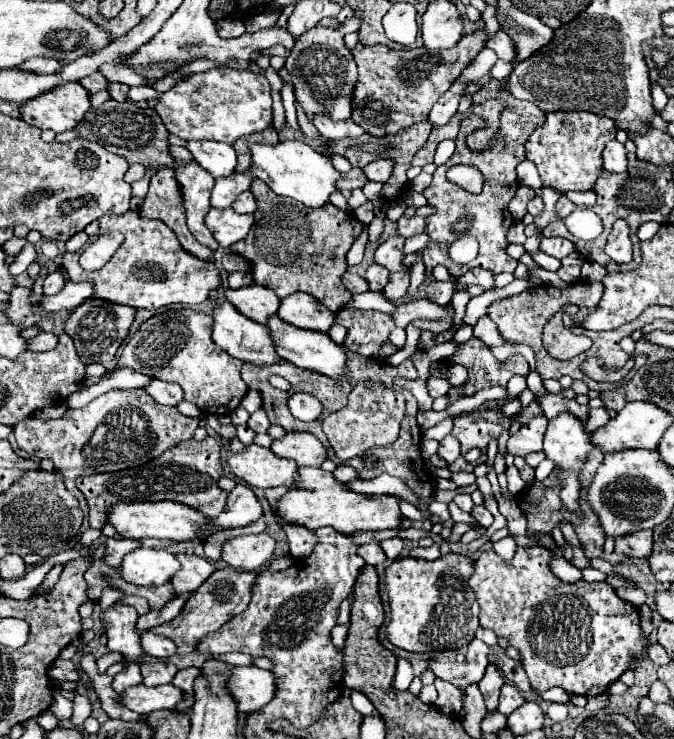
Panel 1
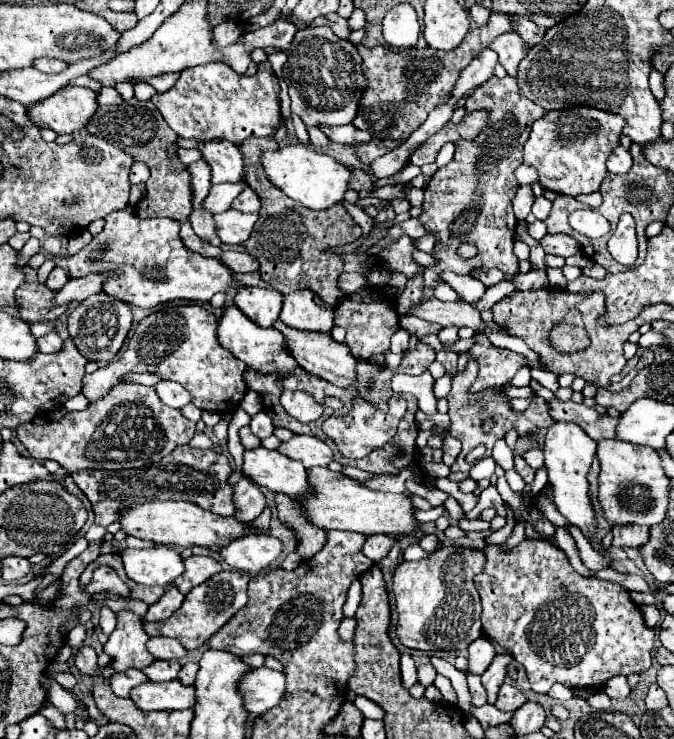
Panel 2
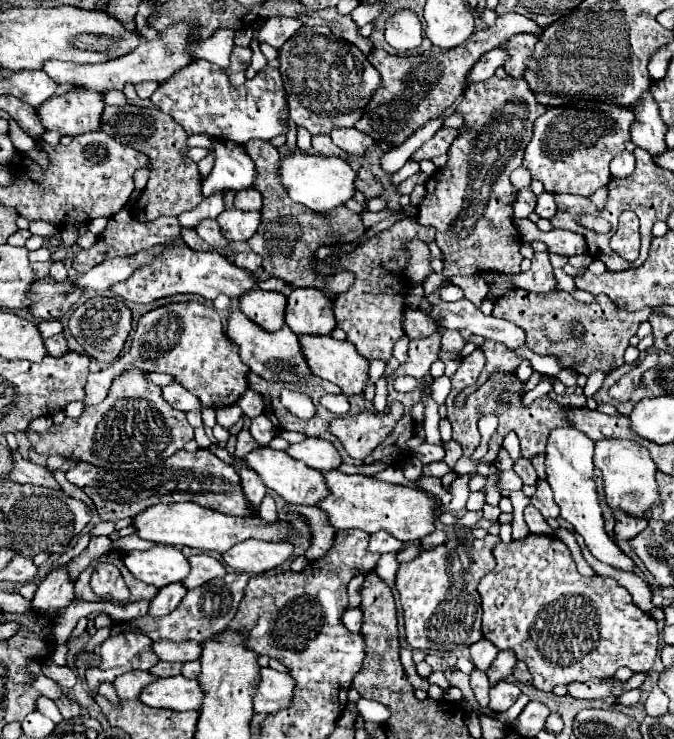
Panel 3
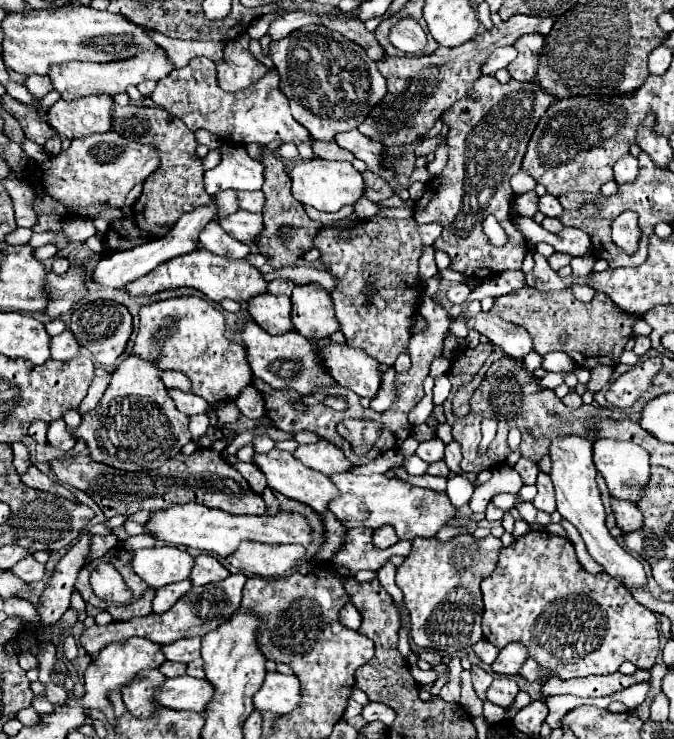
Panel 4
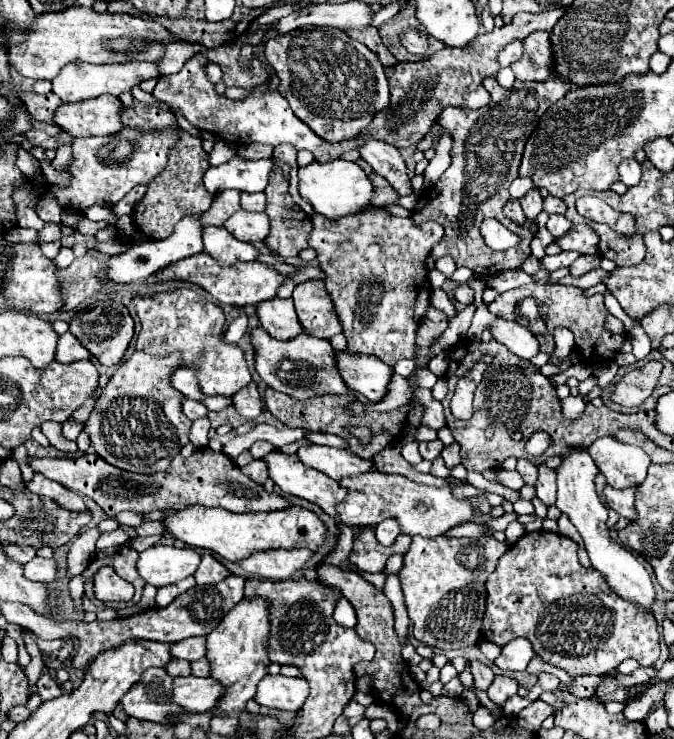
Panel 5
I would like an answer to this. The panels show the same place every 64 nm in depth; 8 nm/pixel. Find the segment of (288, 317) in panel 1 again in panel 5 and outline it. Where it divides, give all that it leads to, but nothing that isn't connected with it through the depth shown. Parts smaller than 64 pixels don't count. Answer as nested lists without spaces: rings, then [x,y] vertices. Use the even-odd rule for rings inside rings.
[[[310,280],[294,288],[294,308],[298,322],[308,336],[330,338],[340,332],[340,322],[332,308],[332,298],[328,296],[322,280]]]

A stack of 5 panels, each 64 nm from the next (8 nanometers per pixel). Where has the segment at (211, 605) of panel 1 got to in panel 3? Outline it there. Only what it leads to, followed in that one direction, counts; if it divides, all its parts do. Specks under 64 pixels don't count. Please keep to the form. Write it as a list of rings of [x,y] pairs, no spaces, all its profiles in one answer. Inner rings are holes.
[[[228,572],[222,578],[214,578],[194,590],[188,590],[180,606],[162,618],[152,618],[152,616],[140,616],[134,620],[134,626],[142,630],[142,634],[150,636],[152,640],[174,640],[174,642],[184,642],[184,640],[194,640],[198,644],[204,644],[210,640],[214,634],[222,632],[232,616],[236,614],[236,608],[240,600],[244,598],[244,588],[248,584],[248,574],[246,572]]]

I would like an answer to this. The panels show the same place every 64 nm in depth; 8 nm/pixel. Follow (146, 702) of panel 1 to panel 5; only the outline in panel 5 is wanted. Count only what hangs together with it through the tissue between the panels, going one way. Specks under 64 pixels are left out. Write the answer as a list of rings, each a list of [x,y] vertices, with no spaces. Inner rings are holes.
[[[184,676],[174,678],[172,684],[172,702],[178,704],[186,712],[208,712],[218,696],[222,696],[224,688],[220,688],[220,682],[208,678],[196,678],[196,676]]]

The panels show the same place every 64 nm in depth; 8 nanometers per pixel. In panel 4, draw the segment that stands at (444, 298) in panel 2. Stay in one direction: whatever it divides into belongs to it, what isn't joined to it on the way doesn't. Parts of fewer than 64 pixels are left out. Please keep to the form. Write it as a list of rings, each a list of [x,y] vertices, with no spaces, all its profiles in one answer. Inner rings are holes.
[[[454,284],[454,286],[448,288],[446,298],[448,298],[452,304],[460,304],[460,302],[464,302],[464,300],[468,298],[468,294],[470,294],[470,288],[468,288],[466,284]]]

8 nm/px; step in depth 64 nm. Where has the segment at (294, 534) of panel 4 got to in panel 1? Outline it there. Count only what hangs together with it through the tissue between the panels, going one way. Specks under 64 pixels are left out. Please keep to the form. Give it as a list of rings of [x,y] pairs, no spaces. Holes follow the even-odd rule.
[[[120,502],[108,510],[108,524],[116,528],[122,538],[170,538],[176,542],[188,542],[198,538],[200,530],[206,528],[206,516],[192,508],[184,508],[176,502]]]

